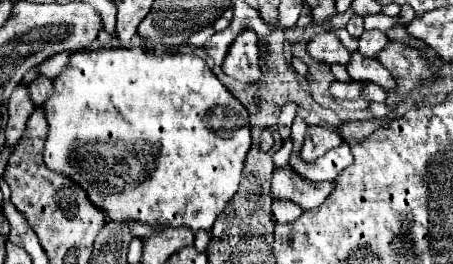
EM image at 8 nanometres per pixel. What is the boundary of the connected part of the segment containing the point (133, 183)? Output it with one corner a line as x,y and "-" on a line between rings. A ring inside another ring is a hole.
102,48
102,50
78,50
72,54
66,70
54,80
56,92
46,100
46,118
48,118
48,138
44,148
44,162
50,170
58,170
68,174
86,188
88,198
94,200
98,208
102,208
110,220
138,220
148,224
162,224
162,226
188,226
194,232
202,228
212,228
214,220
222,214
226,204
238,192
238,184
244,170
244,158
250,150
250,124
248,124
248,110
244,104
216,78
216,74
208,68
208,64
196,54
166,54
154,52
148,54
142,48

